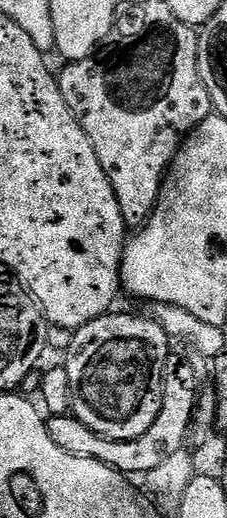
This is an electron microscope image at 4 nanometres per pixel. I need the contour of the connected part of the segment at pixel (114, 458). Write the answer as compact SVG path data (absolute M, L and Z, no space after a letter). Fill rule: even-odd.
M171 355L165 360L163 375L161 376L161 406L159 415L155 415L155 423L143 431L134 441L111 441L107 437L101 437L92 433L82 421L78 421L72 415L64 417L49 417L47 424L51 439L55 439L56 445L63 447L71 455L79 455L87 459L95 459L104 465L110 465L115 471L126 475L141 473L148 475L160 467L175 451L186 446L185 439L188 429L193 425L193 413L197 404L199 384L196 381L195 371L188 356L177 357Z

